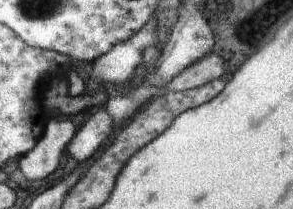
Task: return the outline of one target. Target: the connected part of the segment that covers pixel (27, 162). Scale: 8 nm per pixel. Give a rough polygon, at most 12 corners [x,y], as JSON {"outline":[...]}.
{"outline":[[50,118],[43,137],[19,160],[27,181],[59,167],[73,139],[69,119]]}

